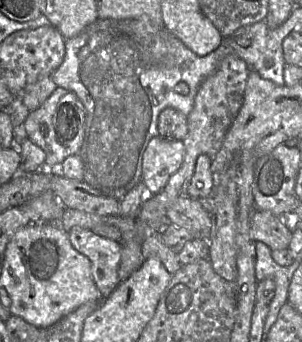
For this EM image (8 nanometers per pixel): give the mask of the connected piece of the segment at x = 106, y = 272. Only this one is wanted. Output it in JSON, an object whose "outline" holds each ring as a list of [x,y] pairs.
{"outline":[[[73,227],[69,231],[69,239],[72,246],[81,254],[89,258],[91,262],[91,275],[102,298],[107,298],[120,283],[118,267],[121,259],[121,243],[100,235],[92,230],[81,227]]]}

